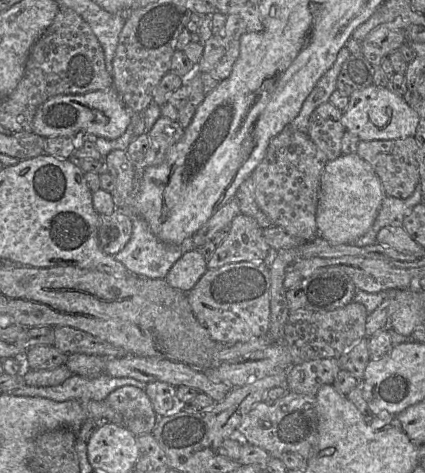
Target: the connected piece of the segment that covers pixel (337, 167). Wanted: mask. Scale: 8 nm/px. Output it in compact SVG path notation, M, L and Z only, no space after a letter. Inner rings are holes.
M357 153L328 161L320 178L316 208L317 236L331 245L351 244L373 225L385 193L373 168Z

